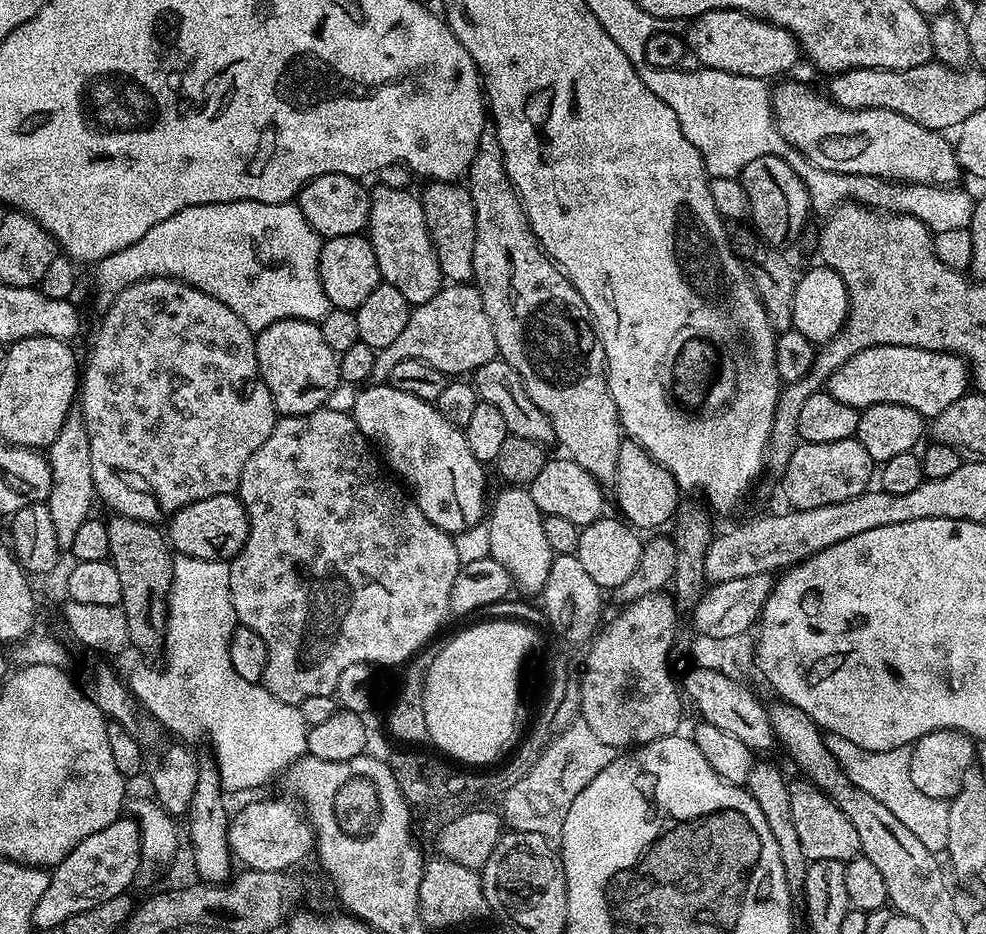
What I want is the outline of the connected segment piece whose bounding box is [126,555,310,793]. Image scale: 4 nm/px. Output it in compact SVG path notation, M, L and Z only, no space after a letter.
M177 555L172 561L172 589L168 595L168 622L164 625L164 646L162 649L164 665L162 665L161 668L136 668L132 672L132 677L127 677L126 680L128 687L132 689L132 695L136 697L141 709L143 709L147 715L149 712L162 727L169 728L169 730L176 735L173 737L179 738L184 742L196 740L199 736L205 736L205 738L208 739L208 744L212 747L212 753L210 753L211 759L214 761L216 768L220 771L220 786L229 793L248 792L251 788L260 788L263 784L270 783L279 772L281 775L295 760L299 760L301 756L307 753L308 729L310 727L302 718L302 714L297 705L287 704L278 698L274 698L274 694L270 694L263 683L251 684L250 682L246 682L246 678L238 678L234 666L230 663L230 634L234 634L234 630L237 626L236 611L234 610L232 599L230 598L229 561L203 560L202 558L190 558L189 556Z

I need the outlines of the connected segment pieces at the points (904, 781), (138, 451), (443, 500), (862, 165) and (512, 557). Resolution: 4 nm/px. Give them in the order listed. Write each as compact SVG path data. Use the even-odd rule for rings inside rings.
M833 732L825 735L824 741L830 750L830 754L842 766L842 770L850 778L858 790L866 790L870 798L878 798L902 826L907 826L918 834L922 846L926 850L940 854L943 853L947 846L949 837L949 801L930 798L927 794L922 794L918 786L914 786L914 781L910 779L910 754L911 747L895 748L879 752L878 750L862 750L862 746L854 746L854 742L849 742L847 738L842 738L842 734Z
M150 276L126 286L126 290L114 298L103 315L100 329L92 340L92 349L88 352L88 365L83 365L82 379L78 385L78 407L90 438L90 470L94 478L96 500L104 503L109 513L156 524L202 498L235 493L240 486L242 469L246 462L250 462L250 454L254 454L254 450L258 450L258 446L270 438L270 430L274 430L278 419L270 390L258 370L256 338L246 322L242 322L242 318L238 318L230 306L222 306L218 298L210 298L210 294L168 276Z
M372 382L357 392L360 393L350 407L352 421L378 449L383 463L406 485L418 510L449 534L479 525L486 516L485 465L470 454L464 429L446 422L435 403L394 390L387 382Z
M785 79L772 92L772 113L776 119L782 138L786 138L789 148L796 148L811 164L822 170L834 170L847 176L881 176L883 180L894 180L906 184L936 184L952 186L962 176L960 163L956 160L956 150L951 139L944 132L918 126L894 110L846 110L838 106L823 91L815 92L808 84Z
M508 486L503 490L505 492L498 493L493 504L491 501L486 516L491 557L509 572L517 589L536 594L544 587L554 557L544 529L545 515L534 506L534 498L530 498L527 487Z

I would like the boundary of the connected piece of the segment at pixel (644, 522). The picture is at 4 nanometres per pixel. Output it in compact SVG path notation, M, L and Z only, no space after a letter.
M625 439L618 450L618 470L616 471L616 504L620 507L619 515L637 530L643 528L660 528L664 523L671 521L677 514L678 505L682 500L682 493L676 487L670 470L666 470L657 460L650 455L644 447L633 440Z

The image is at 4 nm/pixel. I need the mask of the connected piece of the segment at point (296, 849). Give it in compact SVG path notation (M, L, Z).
M256 800L231 817L228 847L233 857L248 870L288 872L314 848L314 833L301 805L292 800Z

